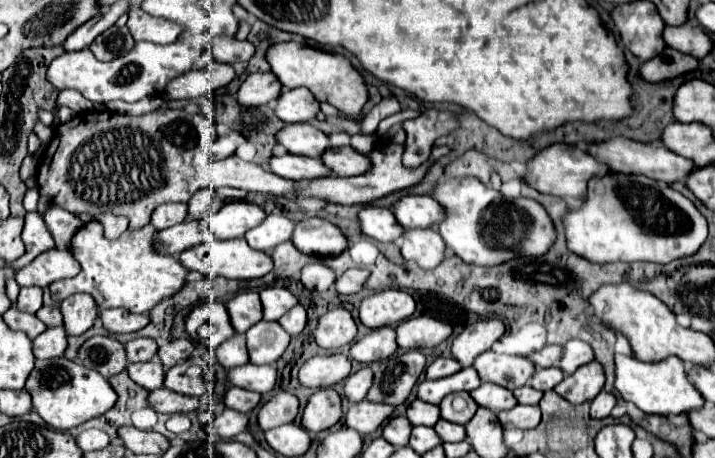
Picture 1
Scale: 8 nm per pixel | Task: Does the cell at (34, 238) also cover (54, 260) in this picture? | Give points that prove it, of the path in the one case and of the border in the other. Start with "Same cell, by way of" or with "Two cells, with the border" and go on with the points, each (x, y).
Two cells, with the border (17, 271), (26, 267), (35, 257), (42, 255), (45, 251), (56, 248)

